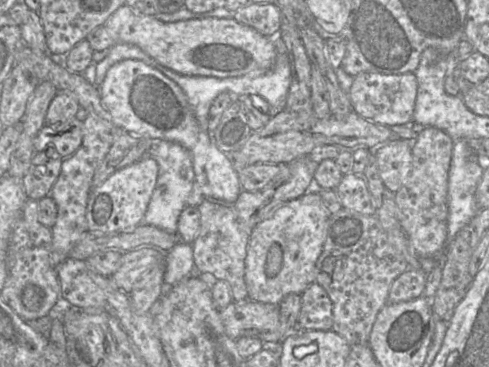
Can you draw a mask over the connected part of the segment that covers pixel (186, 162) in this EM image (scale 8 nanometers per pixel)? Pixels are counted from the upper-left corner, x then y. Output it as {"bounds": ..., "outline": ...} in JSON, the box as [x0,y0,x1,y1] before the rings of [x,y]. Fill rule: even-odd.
{"bounds":[143,140,195,234],"outline":[[[166,140],[155,142],[149,148],[151,155],[158,163],[158,179],[149,201],[143,222],[156,226],[170,234],[177,234],[179,216],[187,205],[186,199],[195,182],[192,157],[182,145]]]}

